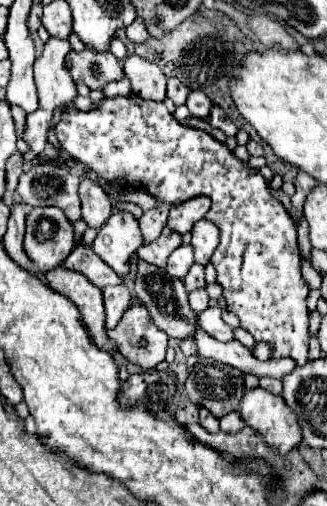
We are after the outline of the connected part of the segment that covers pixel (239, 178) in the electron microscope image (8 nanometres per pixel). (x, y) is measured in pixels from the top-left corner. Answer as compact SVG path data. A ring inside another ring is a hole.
M130 94L128 98L106 98L90 112L80 112L70 106L70 112L62 116L54 128L60 146L68 156L86 164L96 176L110 182L122 182L130 186L144 186L148 192L166 204L178 204L195 196L208 196L212 208L206 212L206 220L220 230L220 244L212 254L216 268L216 282L224 288L224 300L230 312L240 318L240 328L250 332L256 342L264 342L272 348L270 358L292 358L298 366L308 362L308 284L300 276L300 250L296 244L296 226L286 208L270 196L268 184L262 174L252 174L228 148L204 130L180 124L168 114L162 102L142 100Z

